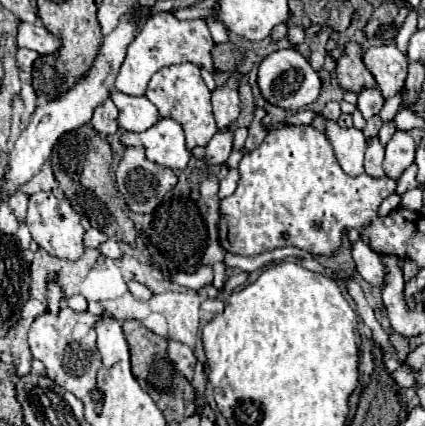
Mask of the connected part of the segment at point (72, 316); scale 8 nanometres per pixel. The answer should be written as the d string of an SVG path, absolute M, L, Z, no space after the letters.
M62 306L60 314L42 314L38 316L30 330L28 342L32 356L42 360L46 366L46 374L64 390L72 392L76 398L84 400L96 388L96 372L102 366L102 356L96 348L96 322L100 316L90 312L74 312L68 306Z

